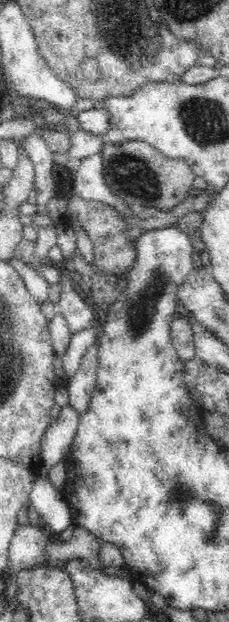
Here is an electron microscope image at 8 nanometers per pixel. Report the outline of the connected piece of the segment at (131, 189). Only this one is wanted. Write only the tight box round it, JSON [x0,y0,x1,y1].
[100,140,196,211]

